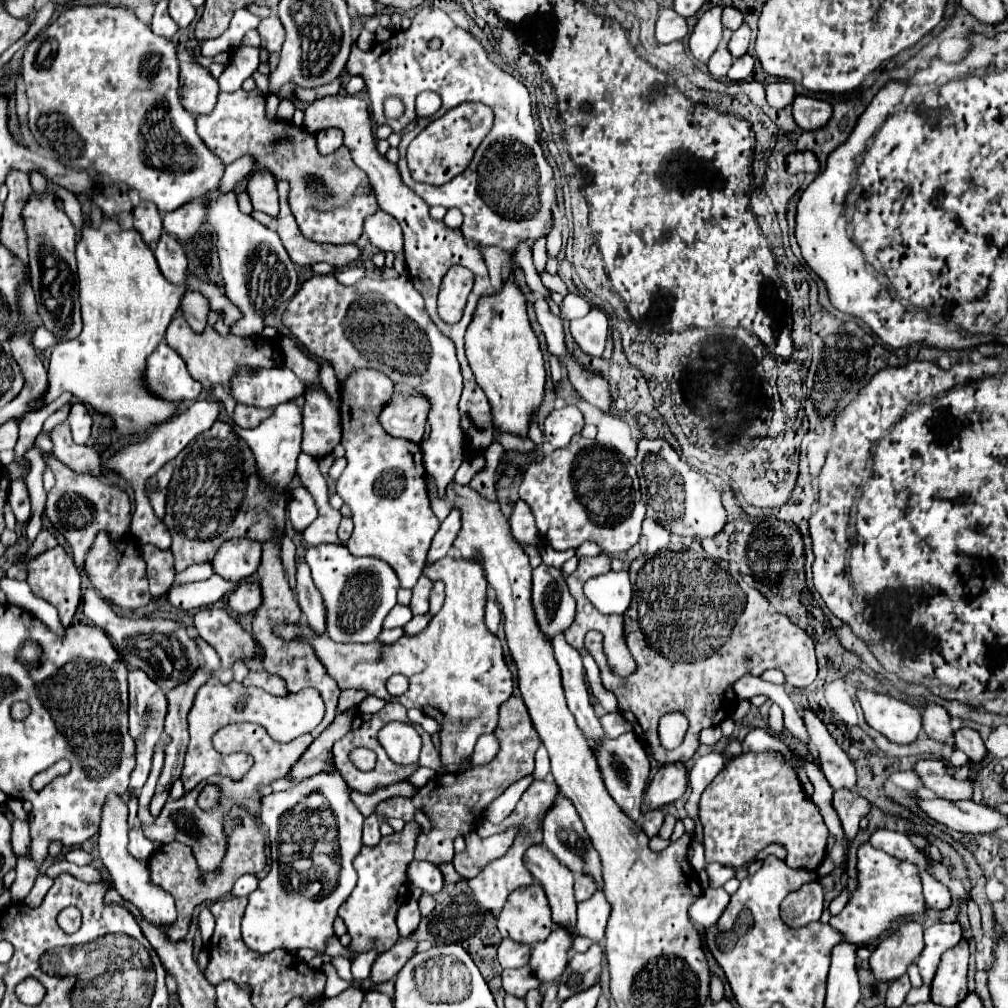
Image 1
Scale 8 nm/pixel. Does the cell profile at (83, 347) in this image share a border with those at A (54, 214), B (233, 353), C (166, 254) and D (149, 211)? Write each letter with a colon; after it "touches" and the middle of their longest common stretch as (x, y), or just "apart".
A: touches (78, 298)
B: touches (169, 324)
C: touches (162, 273)
D: touches (142, 238)

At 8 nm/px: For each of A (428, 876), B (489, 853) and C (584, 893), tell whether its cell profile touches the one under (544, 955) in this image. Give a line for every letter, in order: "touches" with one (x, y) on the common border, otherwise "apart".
A: apart
B: apart
C: apart

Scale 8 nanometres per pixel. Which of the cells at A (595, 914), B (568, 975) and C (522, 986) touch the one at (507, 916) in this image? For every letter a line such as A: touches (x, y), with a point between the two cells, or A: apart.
A: apart
B: apart
C: apart

